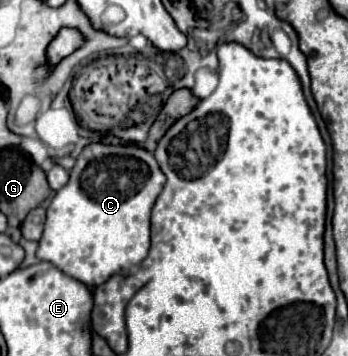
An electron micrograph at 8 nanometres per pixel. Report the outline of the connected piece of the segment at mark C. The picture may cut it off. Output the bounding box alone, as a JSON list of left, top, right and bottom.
[37,144,165,286]

